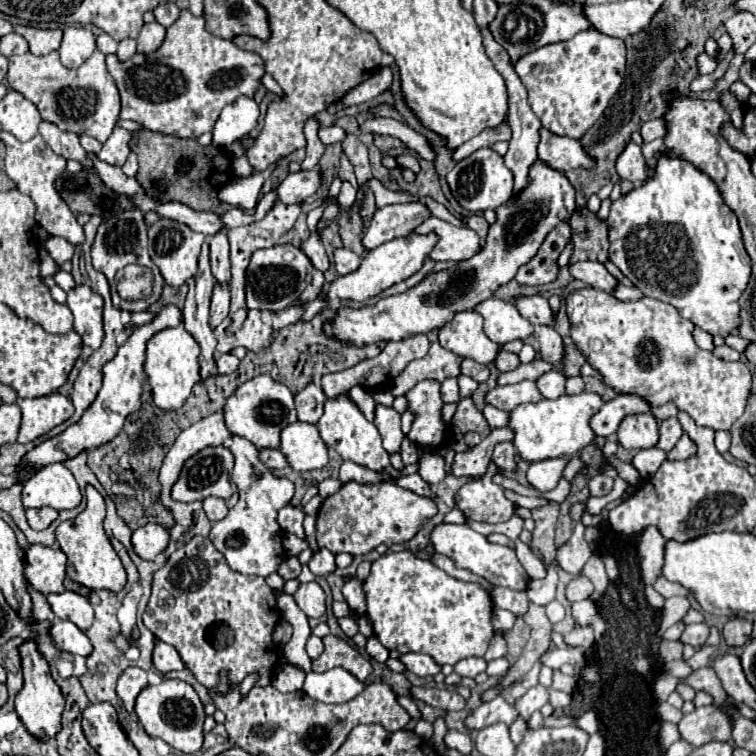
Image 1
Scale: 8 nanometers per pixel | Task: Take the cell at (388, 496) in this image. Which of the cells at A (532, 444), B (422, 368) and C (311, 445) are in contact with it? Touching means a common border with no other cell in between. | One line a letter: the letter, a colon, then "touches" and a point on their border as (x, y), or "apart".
A: apart
B: apart
C: apart

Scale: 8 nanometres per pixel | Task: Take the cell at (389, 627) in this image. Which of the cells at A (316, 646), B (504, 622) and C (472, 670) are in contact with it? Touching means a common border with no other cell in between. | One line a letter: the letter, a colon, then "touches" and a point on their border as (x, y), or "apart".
A: apart
B: touches (491, 620)
C: touches (469, 657)

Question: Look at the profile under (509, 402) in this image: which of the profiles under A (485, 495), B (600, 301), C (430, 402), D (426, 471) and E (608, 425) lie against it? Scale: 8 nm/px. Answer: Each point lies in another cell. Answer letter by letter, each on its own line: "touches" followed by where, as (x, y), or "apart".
A: apart
B: apart
C: apart
D: apart
E: apart

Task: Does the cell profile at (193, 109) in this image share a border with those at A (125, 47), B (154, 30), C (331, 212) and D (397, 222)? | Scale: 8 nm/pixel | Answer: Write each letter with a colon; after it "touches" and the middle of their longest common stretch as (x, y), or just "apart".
A: touches (126, 59)
B: touches (157, 48)
C: apart
D: apart

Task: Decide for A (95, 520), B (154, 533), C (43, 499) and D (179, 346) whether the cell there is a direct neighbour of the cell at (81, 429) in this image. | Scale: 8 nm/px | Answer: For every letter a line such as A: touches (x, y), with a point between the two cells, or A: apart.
A: apart
B: apart
C: touches (47, 464)
D: touches (149, 339)

